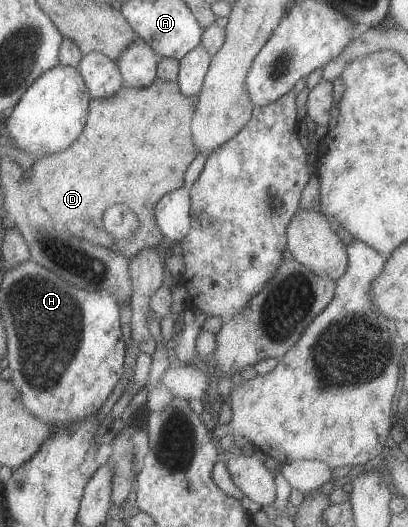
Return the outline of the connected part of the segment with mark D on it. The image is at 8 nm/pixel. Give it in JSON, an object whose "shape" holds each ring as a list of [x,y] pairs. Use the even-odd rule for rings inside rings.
{"shape":[[[156,79],[148,88],[125,85],[108,98],[91,98],[88,118],[82,134],[64,152],[35,159],[28,171],[36,186],[40,206],[50,217],[63,225],[63,230],[104,248],[110,248],[127,259],[144,248],[158,247],[163,238],[156,222],[155,206],[169,192],[184,186],[184,174],[196,158],[197,150],[192,140],[192,119],[196,100],[180,92],[177,81],[166,82]],[[114,204],[124,204],[136,212],[140,230],[130,240],[114,238],[104,230],[102,214]]]}

